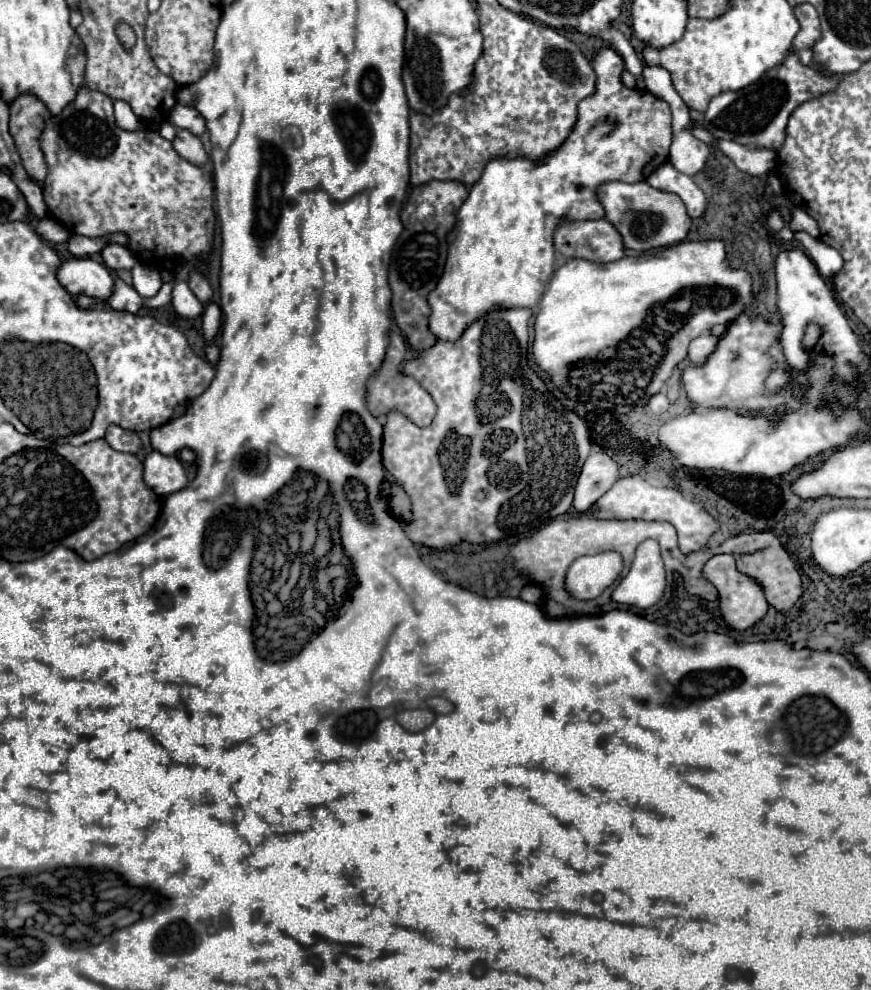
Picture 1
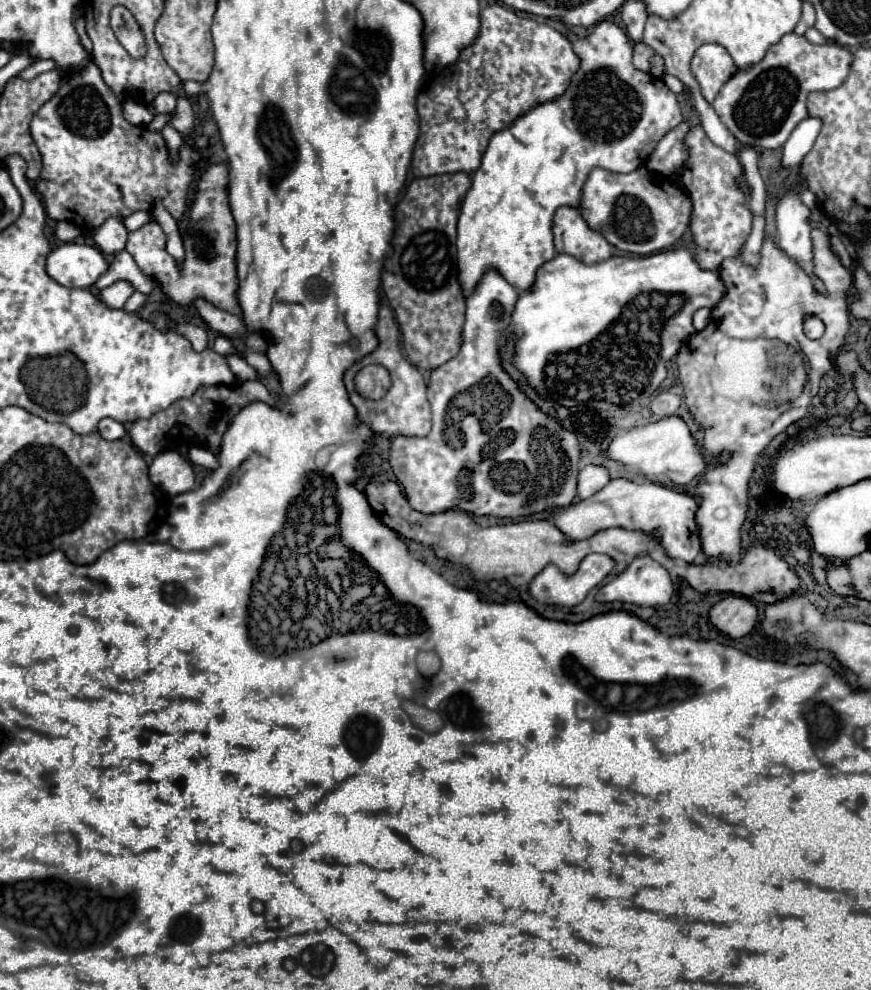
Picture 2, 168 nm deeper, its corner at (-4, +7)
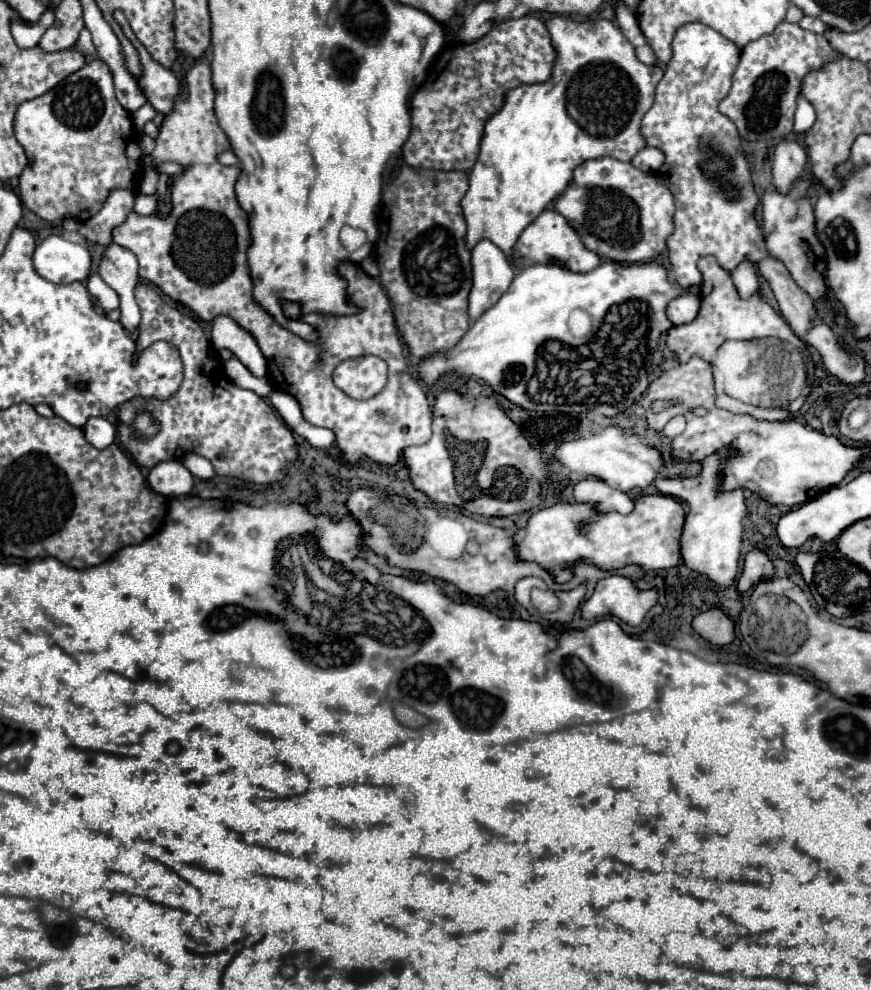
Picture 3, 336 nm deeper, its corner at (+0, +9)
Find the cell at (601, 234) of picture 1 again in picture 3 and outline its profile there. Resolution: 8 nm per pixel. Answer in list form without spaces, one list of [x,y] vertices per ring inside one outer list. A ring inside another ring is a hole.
[[[547,209],[543,211],[519,237],[517,245],[515,245],[515,251],[513,251],[513,257],[515,257],[515,265],[519,265],[523,259],[531,259],[533,263],[559,263],[563,267],[567,267],[569,271],[573,273],[587,273],[591,269],[595,269],[599,263],[601,263],[601,257],[595,253],[595,251],[589,251],[577,231],[573,231],[573,227],[569,227],[567,219],[557,213],[555,209]]]

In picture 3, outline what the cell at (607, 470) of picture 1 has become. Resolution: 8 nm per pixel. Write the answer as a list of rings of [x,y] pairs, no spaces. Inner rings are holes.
[[[597,477],[581,479],[573,485],[573,499],[579,503],[593,503],[597,511],[619,511],[619,513],[631,513],[633,511],[633,499],[617,489],[611,489],[607,483],[601,483]]]

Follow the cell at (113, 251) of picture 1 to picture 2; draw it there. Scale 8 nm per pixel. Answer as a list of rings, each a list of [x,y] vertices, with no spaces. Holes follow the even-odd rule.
[[[109,217],[109,219],[103,221],[101,227],[91,229],[85,235],[101,251],[105,251],[105,253],[117,253],[117,251],[121,252],[121,249],[125,249],[125,241],[127,241],[129,231],[123,225],[123,217]]]

